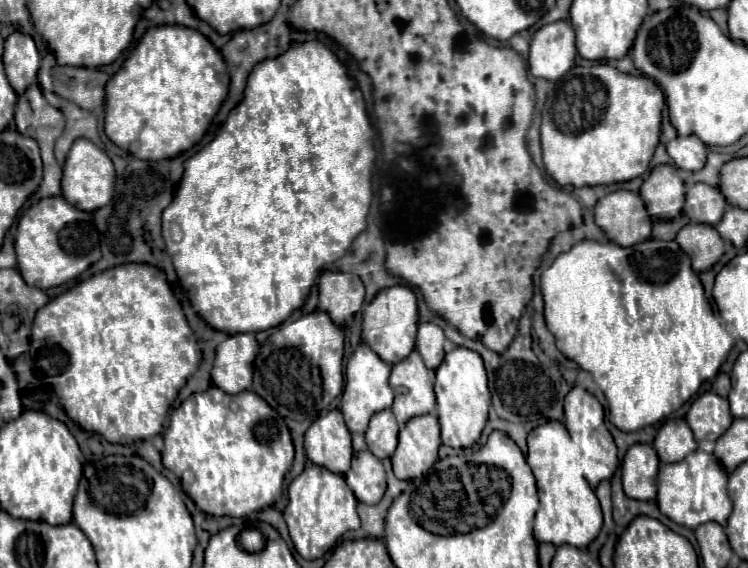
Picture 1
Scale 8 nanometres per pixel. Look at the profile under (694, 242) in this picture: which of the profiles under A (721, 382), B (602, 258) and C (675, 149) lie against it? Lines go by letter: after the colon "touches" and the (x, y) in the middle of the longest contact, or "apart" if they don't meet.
A: apart
B: touches (687, 256)
C: apart

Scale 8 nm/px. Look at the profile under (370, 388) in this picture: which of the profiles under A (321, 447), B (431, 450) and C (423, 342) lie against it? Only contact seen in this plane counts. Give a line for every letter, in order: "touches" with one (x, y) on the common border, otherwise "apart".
A: touches (344, 421)
B: apart
C: apart

